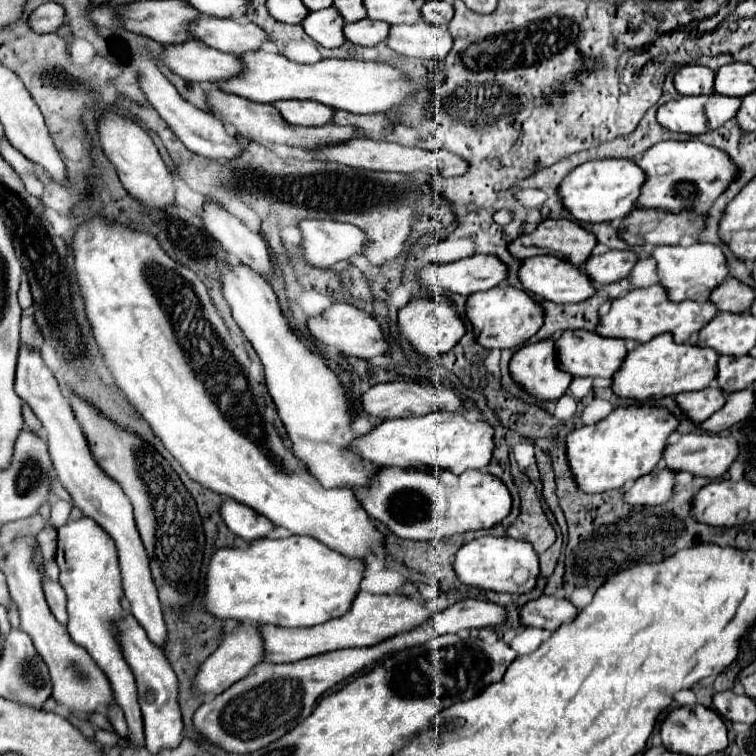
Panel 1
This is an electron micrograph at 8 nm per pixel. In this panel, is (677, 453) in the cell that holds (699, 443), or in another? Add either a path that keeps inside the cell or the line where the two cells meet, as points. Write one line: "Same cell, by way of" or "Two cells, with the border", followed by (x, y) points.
Same cell, by way of (686, 448)

